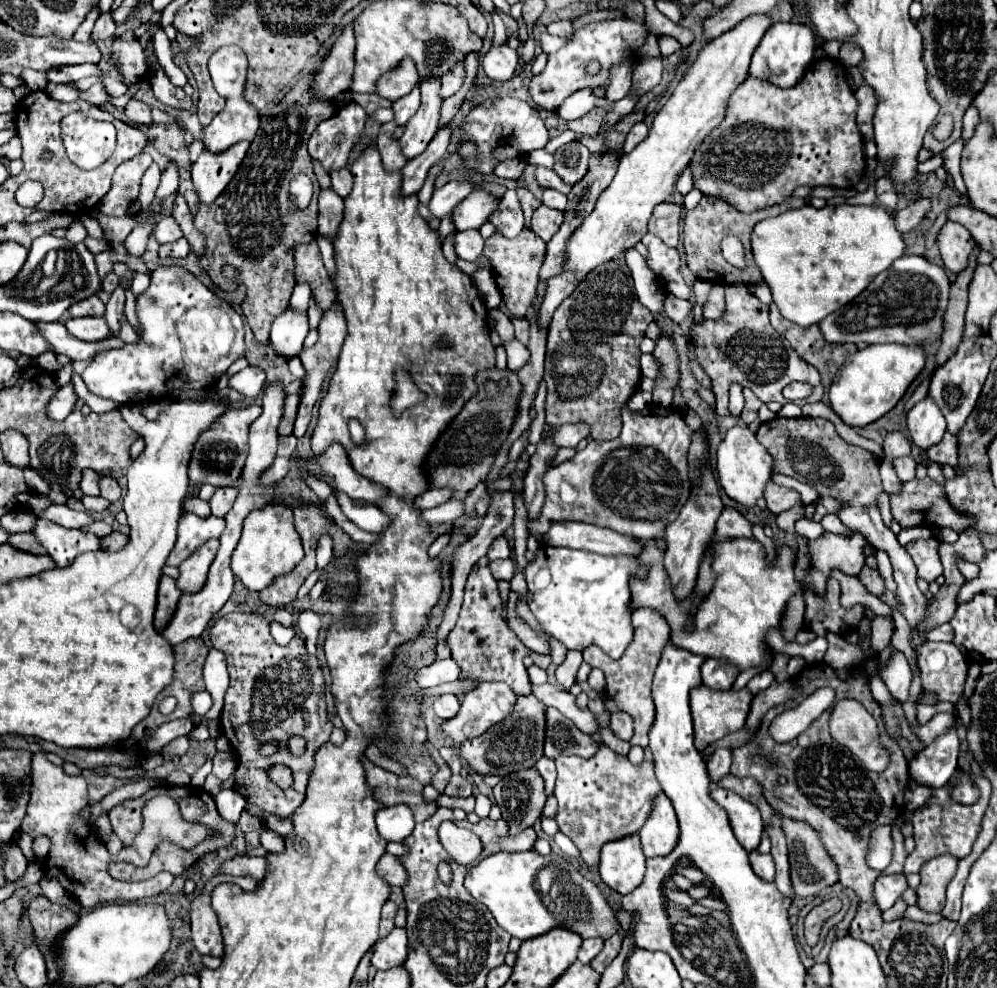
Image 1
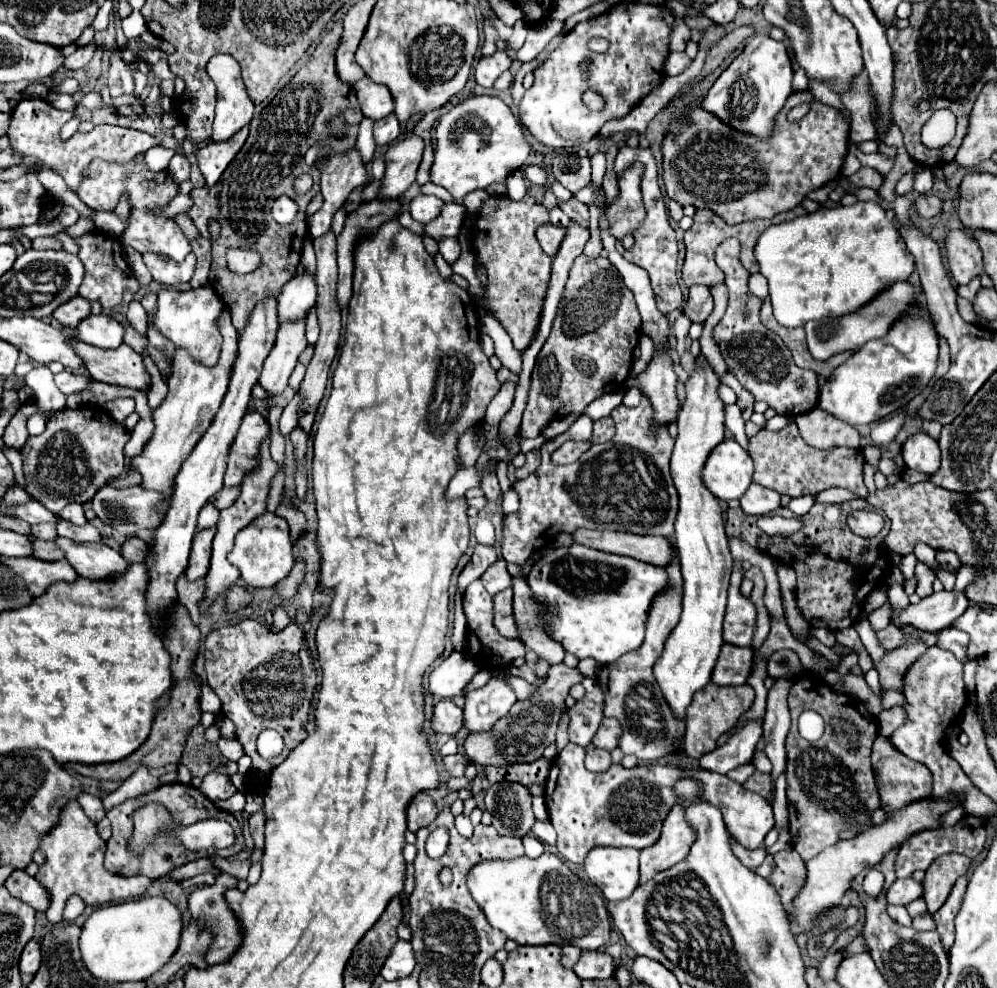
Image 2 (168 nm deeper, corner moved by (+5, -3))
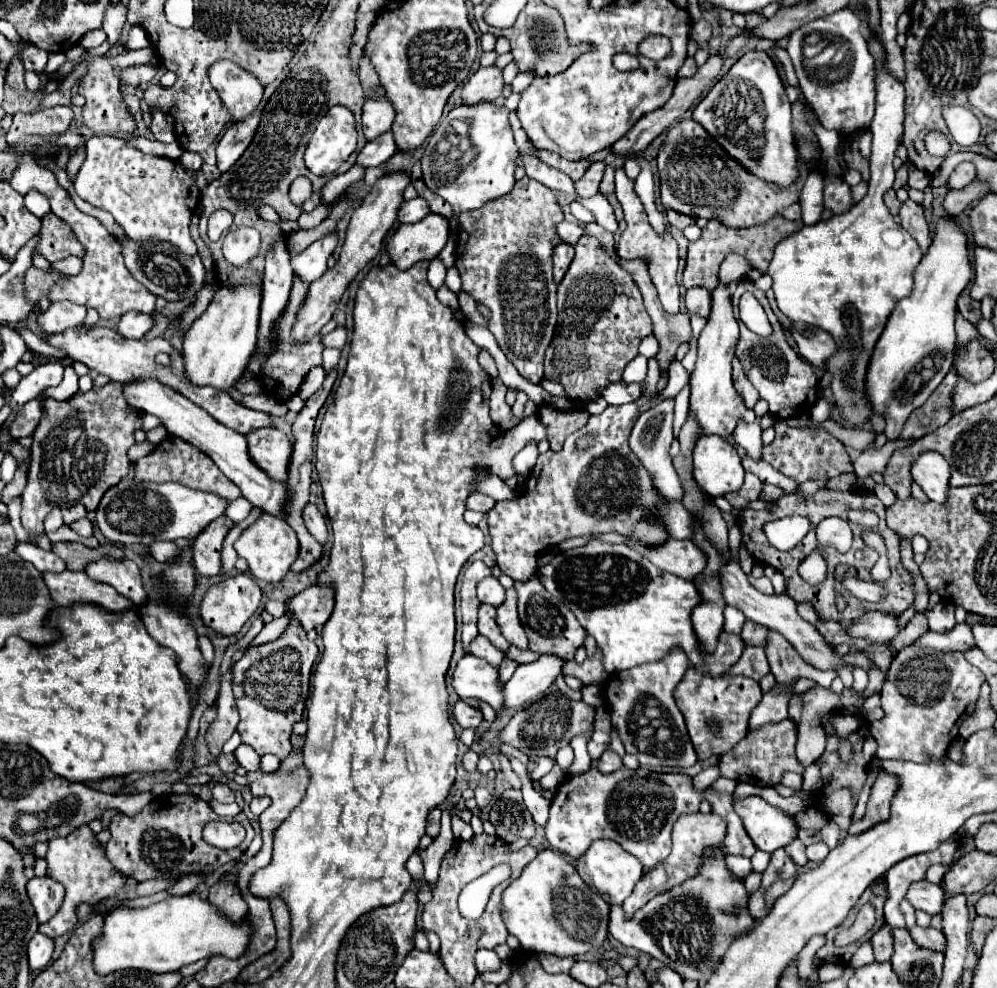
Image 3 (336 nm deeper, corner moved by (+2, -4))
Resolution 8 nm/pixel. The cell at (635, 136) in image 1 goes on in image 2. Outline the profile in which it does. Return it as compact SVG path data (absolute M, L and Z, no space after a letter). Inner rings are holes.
M623 144L619 148L617 160L615 160L615 172L619 176L631 162L637 162L637 160L645 164L645 176L643 176L643 182L641 182L641 190L643 190L643 202L645 202L647 218L639 226L639 230L633 234L633 238L635 238L633 248L625 250L623 256L625 256L625 260L629 260L629 262L633 262L633 264L637 264L637 266L641 266L641 268L645 268L649 272L651 288L653 288L655 300L657 300L657 308L663 314L669 314L669 312L681 308L683 294L681 294L681 288L679 288L679 282L677 282L677 238L675 238L675 230L671 228L671 224L667 220L669 216L665 216L663 194L661 194L661 188L659 188L659 182L657 182L655 158L653 158L653 154L651 154L649 148Z

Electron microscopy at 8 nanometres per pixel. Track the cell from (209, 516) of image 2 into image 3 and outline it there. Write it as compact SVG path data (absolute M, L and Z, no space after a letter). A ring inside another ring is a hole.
M238 497L236 501L232 501L232 503L228 505L226 515L228 515L232 521L240 523L240 521L244 521L244 519L248 517L250 511L252 511L252 503L250 503L248 499L244 499L244 497Z

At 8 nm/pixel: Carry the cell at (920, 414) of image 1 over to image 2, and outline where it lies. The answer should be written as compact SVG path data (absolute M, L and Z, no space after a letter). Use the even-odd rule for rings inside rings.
M923 430L917 434L911 434L905 440L901 454L903 454L903 460L909 468L925 472L929 476L939 468L939 456L941 456L939 444L935 438L931 438Z

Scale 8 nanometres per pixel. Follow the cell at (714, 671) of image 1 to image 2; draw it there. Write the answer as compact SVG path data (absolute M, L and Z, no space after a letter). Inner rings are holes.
M723 644L711 682L717 686L741 686L753 668L753 648Z

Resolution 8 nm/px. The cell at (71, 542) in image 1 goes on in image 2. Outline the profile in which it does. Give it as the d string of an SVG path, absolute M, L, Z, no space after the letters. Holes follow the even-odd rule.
M57 536L55 542L63 550L65 560L75 568L79 576L85 578L107 578L125 572L125 568L129 566L117 550L109 548L103 542L79 544L63 536Z

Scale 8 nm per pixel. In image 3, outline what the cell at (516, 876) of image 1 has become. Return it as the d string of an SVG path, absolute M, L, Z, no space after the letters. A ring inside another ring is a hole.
M552 849L540 851L534 861L526 865L522 875L508 885L502 895L502 917L508 933L514 935L528 953L552 953L556 957L578 957L594 947L600 947L608 937L608 903L604 903L574 871L574 867Z

